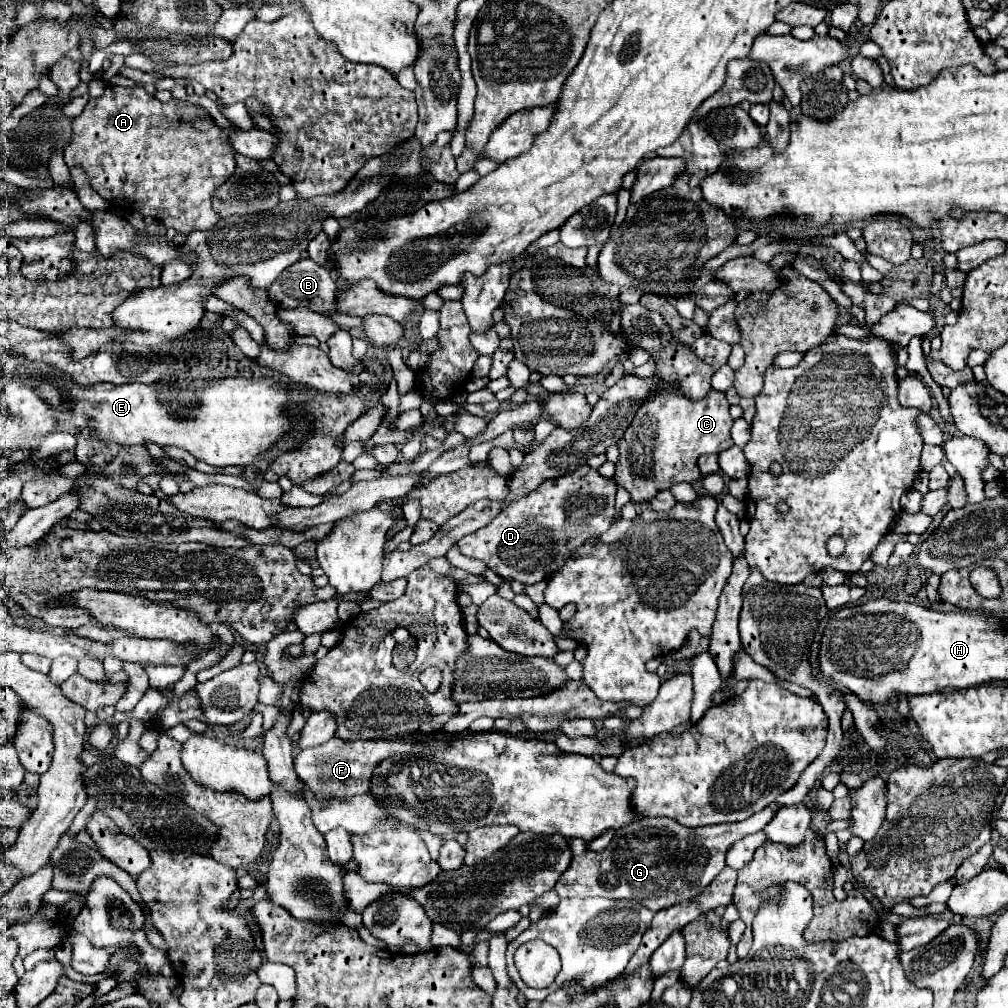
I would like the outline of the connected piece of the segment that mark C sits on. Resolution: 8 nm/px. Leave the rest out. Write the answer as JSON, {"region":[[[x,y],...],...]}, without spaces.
{"region":[[[665,385],[663,393],[639,407],[635,421],[619,439],[621,457],[613,481],[629,491],[635,503],[649,503],[659,491],[677,483],[695,483],[699,481],[697,457],[701,453],[721,453],[733,447],[731,425],[733,419],[725,393],[711,389],[703,401],[693,403],[679,395],[675,387]]]}

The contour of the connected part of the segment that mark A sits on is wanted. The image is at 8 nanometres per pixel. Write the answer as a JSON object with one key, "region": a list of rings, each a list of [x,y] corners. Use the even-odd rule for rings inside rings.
{"region":[[[109,85],[103,95],[91,99],[75,119],[75,145],[67,145],[65,163],[69,167],[81,167],[87,173],[91,189],[105,201],[127,211],[139,211],[145,217],[155,217],[163,221],[163,225],[177,229],[177,233],[187,235],[191,231],[213,229],[219,221],[211,209],[211,193],[215,185],[225,181],[231,169],[235,169],[235,149],[231,145],[231,129],[219,127],[205,107],[201,107],[199,113],[189,101],[171,99],[161,103],[141,87]]]}

